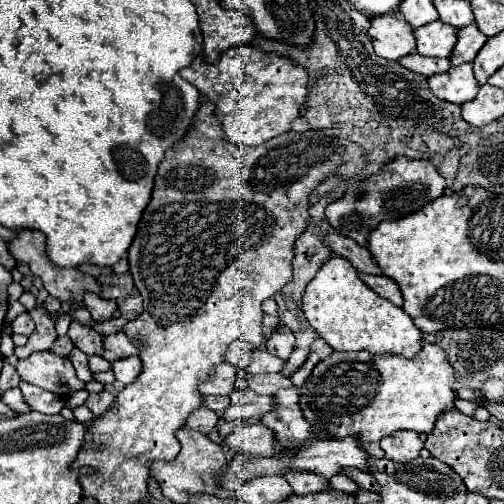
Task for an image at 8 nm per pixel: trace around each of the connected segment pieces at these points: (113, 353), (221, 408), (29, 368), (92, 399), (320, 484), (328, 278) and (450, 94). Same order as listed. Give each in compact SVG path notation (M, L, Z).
M116 333L116 335L106 335L104 337L104 359L114 363L118 359L126 357L138 357L140 349L134 345L134 341L126 333Z
M206 397L204 405L212 411L216 411L218 415L222 415L230 407L230 397Z
M52 351L32 353L28 359L20 359L16 365L22 381L48 389L60 397L70 397L82 389L84 383L76 377L76 369L66 357L58 357Z
M102 391L102 393L98 393L98 395L90 395L84 405L92 411L94 417L100 417L102 413L106 413L106 409L112 407L114 401L116 401L114 395L110 395L108 391Z
M286 471L284 477L292 485L296 495L308 495L308 493L318 493L318 491L330 489L330 481L326 477L310 473L310 471Z
M332 257L320 267L316 277L306 285L302 311L320 337L336 351L366 349L370 353L398 353L412 357L422 347L422 331L412 323L410 315L370 291L344 257Z
M464 63L448 69L446 73L428 77L428 87L432 87L432 93L440 99L458 105L472 101L480 89L472 71L472 63Z

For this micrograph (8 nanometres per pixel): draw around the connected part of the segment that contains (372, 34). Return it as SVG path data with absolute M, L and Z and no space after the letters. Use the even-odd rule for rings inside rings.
M398 13L378 15L376 19L372 19L368 37L374 43L376 55L390 61L398 61L400 57L416 51L414 29Z

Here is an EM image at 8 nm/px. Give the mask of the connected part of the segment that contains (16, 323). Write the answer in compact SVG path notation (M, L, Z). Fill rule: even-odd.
M20 313L14 321L12 321L12 331L20 333L20 335L30 335L34 331L34 321L30 319L28 313Z

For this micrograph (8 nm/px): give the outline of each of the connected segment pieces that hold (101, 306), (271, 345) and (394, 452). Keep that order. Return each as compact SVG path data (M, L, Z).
M86 295L84 297L84 307L92 313L94 321L106 321L114 315L114 311L118 309L116 301L112 299L102 299L98 295Z
M280 325L270 337L268 337L268 343L266 343L266 351L270 355L276 355L280 359L288 359L290 353L294 349L294 335L292 331L288 331L284 325Z
M398 431L390 437L384 437L380 441L380 447L386 453L386 459L396 463L406 463L406 461L412 461L416 455L420 455L420 449L424 447L424 443L414 431Z

